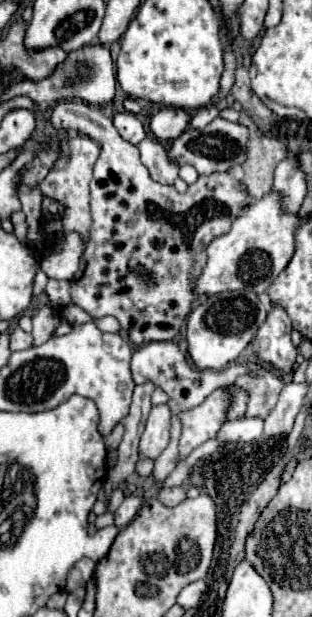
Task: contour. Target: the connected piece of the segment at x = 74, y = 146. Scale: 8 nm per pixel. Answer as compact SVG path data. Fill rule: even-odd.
M77 135L71 137L69 141L65 141L59 149L59 157L55 161L55 165L51 167L49 175L41 181L43 187L43 195L55 199L61 207L63 213L59 217L53 219L43 219L41 221L41 235L43 235L43 243L37 245L37 253L47 255L49 249L55 249L59 245L59 241L67 235L67 233L79 233L83 243L89 239L89 231L91 231L91 213L89 213L89 181L93 175L93 165L97 161L97 143L87 137L87 135Z

